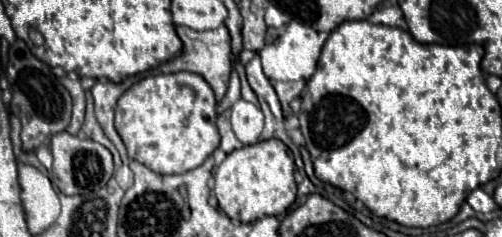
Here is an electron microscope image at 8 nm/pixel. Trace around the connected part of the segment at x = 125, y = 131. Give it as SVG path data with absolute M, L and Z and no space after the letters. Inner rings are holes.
M151 74L121 94L115 108L115 128L131 158L161 174L181 174L201 166L219 146L215 108L213 90L201 74Z

